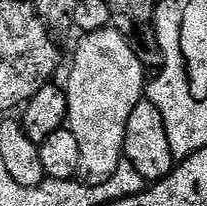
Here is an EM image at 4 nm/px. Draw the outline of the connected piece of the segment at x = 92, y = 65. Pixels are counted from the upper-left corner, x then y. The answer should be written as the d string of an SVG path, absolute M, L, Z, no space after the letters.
M114 28L88 32L75 48L75 61L67 76L67 123L81 150L78 179L91 186L101 186L125 159L123 143L125 126L133 106L145 96L145 66L137 58L133 46Z

